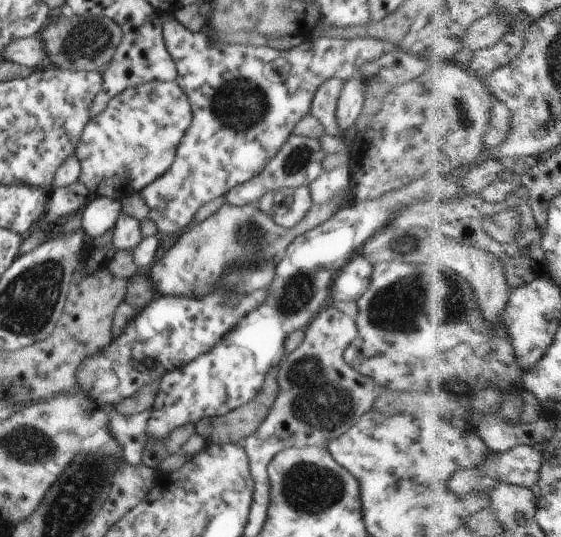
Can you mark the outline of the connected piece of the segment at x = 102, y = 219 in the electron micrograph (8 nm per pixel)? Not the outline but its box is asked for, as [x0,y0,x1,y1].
[82,197,121,239]

